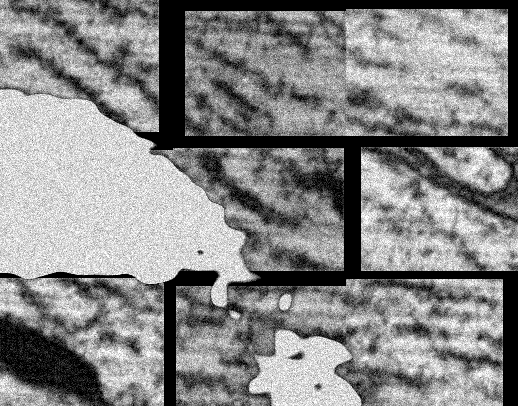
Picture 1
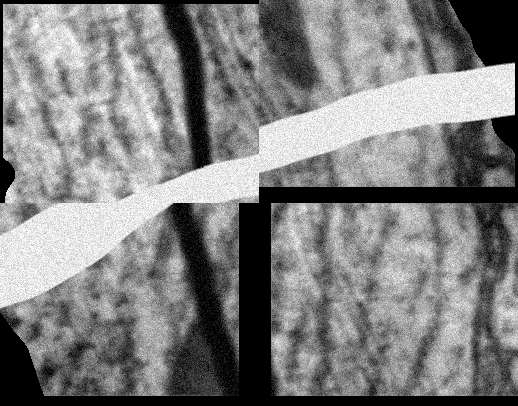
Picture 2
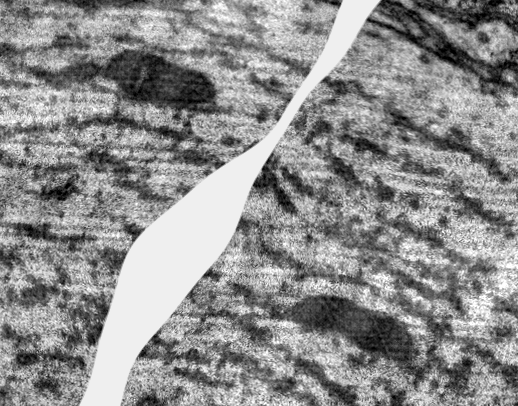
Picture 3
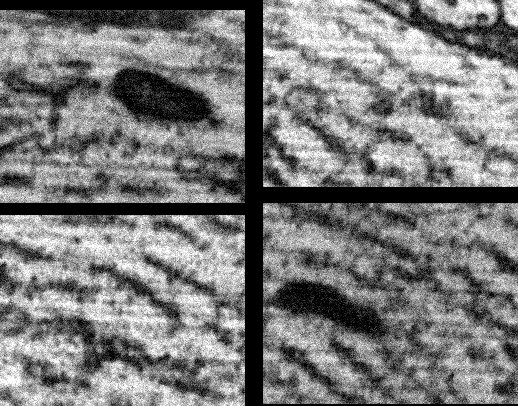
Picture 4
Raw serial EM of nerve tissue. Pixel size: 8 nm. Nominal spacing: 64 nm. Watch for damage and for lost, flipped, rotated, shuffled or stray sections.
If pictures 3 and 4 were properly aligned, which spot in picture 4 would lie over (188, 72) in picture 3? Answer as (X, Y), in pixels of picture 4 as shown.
(189, 90)

